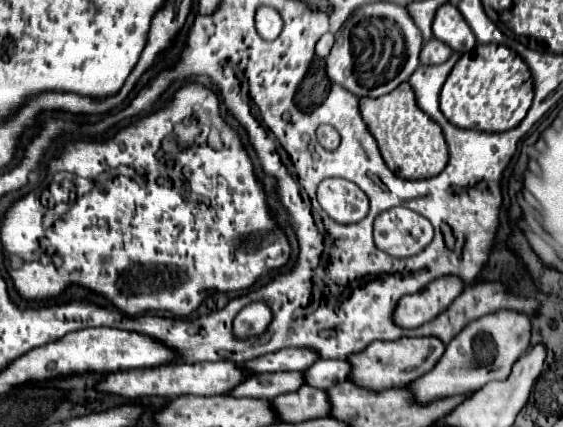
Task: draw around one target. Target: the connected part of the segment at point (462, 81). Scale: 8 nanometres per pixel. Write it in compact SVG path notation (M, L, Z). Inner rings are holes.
M477 45L455 63L441 89L439 101L441 113L457 127L477 131L509 131L523 121L531 107L531 71L527 63L509 47Z

